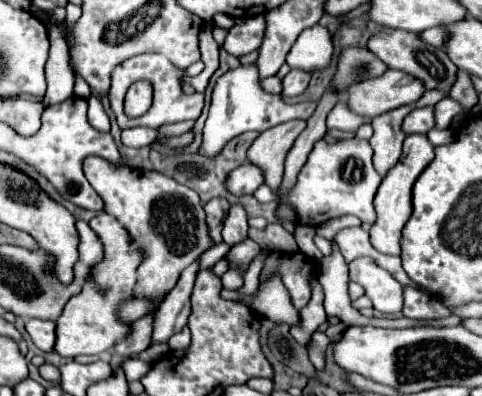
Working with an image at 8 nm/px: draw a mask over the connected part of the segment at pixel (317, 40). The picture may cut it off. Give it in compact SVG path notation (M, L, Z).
M315 25L305 29L291 51L287 53L287 65L291 69L301 69L307 73L315 73L327 69L333 57L333 37L329 29Z

